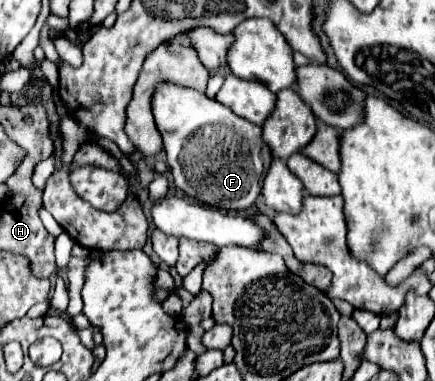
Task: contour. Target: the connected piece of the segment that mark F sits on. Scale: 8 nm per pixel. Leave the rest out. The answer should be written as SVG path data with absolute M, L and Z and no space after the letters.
M159 84L153 96L155 124L163 136L167 164L175 186L197 202L225 208L247 210L261 194L263 176L271 166L271 148L263 144L261 126L235 116L231 108L207 98L191 88Z

